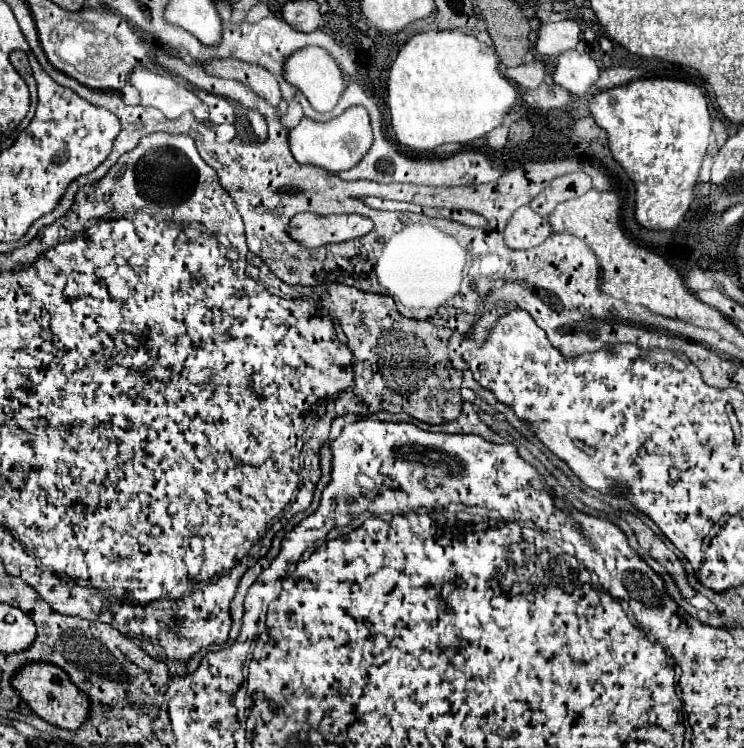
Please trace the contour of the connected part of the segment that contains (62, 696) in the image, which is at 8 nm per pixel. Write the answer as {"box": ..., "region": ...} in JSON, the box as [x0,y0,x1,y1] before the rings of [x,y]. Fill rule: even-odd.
{"box":[11,663,91,731],"region":[[[29,663],[15,675],[15,679],[11,683],[33,711],[43,721],[47,721],[55,727],[77,731],[91,713],[91,701],[87,699],[87,693],[79,691],[79,687],[75,687],[75,683],[71,683],[69,675],[51,663]]]}

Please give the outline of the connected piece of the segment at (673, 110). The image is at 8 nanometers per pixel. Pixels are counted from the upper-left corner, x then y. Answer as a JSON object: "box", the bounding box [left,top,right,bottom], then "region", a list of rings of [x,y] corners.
{"box":[591,79,711,229],"region":[[[637,79],[627,85],[599,91],[591,101],[591,115],[595,123],[607,131],[613,159],[625,169],[635,185],[635,221],[645,229],[675,229],[693,201],[693,185],[699,179],[707,137],[711,133],[711,117],[703,91],[695,83],[679,79]]]}

